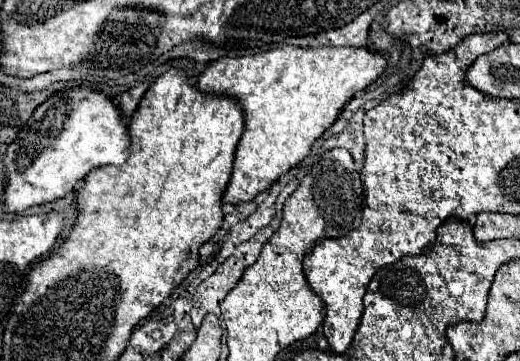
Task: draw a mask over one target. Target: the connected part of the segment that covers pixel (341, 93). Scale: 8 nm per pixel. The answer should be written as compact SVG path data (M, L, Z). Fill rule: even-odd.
M280 46L268 52L240 56L240 58L220 58L212 62L202 76L198 78L198 88L202 92L214 94L230 94L240 100L244 108L245 129L234 160L234 172L224 192L224 202L240 202L252 200L262 190L270 188L282 174L286 174L292 166L302 162L312 142L322 136L338 118L344 104L356 94L370 86L388 66L388 58L376 50L362 48L362 46L314 46L314 48L298 48L298 46Z

